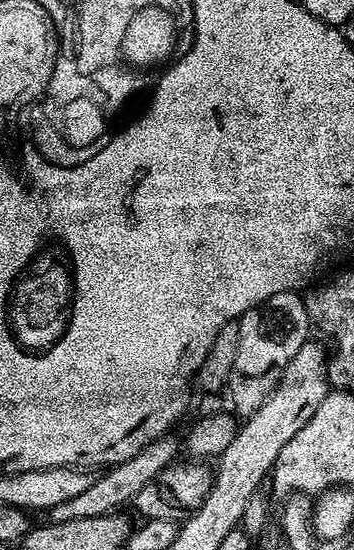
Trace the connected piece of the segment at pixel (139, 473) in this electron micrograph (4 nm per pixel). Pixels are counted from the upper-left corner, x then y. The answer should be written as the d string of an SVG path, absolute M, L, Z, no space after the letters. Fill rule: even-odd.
M164 435L153 444L140 450L134 457L128 458L128 462L116 464L113 468L105 469L101 474L95 475L92 487L88 490L84 490L69 502L63 502L61 506L50 508L49 523L72 522L76 518L96 518L100 514L125 509L125 504L127 507L133 501L134 496L140 494L140 490L144 490L144 486L148 486L148 482L152 482L152 478L156 478L156 474L160 474L160 470L175 463L177 456L174 455L177 454L178 448L180 452L180 444L179 441L177 444L173 438L173 435Z

